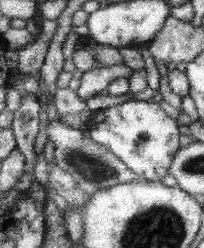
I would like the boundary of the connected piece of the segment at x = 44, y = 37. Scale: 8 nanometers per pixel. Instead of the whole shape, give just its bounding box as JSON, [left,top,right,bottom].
[17,20,56,77]

